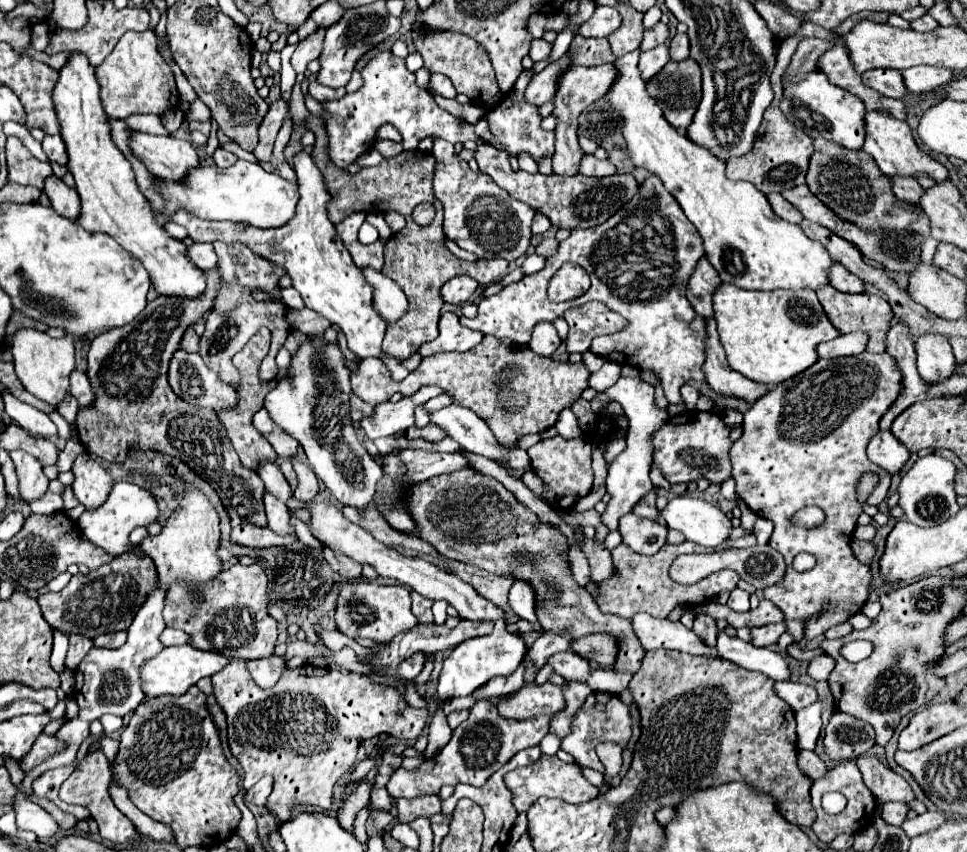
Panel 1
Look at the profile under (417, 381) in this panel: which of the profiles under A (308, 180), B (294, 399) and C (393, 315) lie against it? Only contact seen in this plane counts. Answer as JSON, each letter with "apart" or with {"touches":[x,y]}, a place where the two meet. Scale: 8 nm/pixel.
{"A":{"touches":[386,367]},"B":{"touches":[350,382]},"C":"apart"}

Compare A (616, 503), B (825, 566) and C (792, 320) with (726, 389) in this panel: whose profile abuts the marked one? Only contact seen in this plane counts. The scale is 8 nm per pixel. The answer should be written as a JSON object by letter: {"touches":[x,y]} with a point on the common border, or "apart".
{"A":"apart","B":{"touches":[763,395]},"C":{"touches":[729,363]}}

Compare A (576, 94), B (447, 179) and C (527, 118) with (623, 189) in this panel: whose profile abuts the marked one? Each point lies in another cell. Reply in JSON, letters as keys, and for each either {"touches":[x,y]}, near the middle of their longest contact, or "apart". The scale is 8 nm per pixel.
{"A":{"touches":[565,176]},"B":{"touches":[507,191]},"C":{"touches":[494,146]}}

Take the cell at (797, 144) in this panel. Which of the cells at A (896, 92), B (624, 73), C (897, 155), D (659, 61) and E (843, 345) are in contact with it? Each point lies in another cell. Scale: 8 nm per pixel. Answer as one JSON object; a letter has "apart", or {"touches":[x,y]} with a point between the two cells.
{"A":"apart","B":{"touches":[743,180]},"C":"apart","D":"apart","E":"apart"}

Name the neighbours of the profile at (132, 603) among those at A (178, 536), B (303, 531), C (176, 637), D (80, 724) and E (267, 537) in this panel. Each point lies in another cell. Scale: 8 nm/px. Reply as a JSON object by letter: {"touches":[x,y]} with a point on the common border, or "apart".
{"A":{"touches":[154,565]},"B":"apart","C":"apart","D":{"touches":[141,605]},"E":"apart"}

